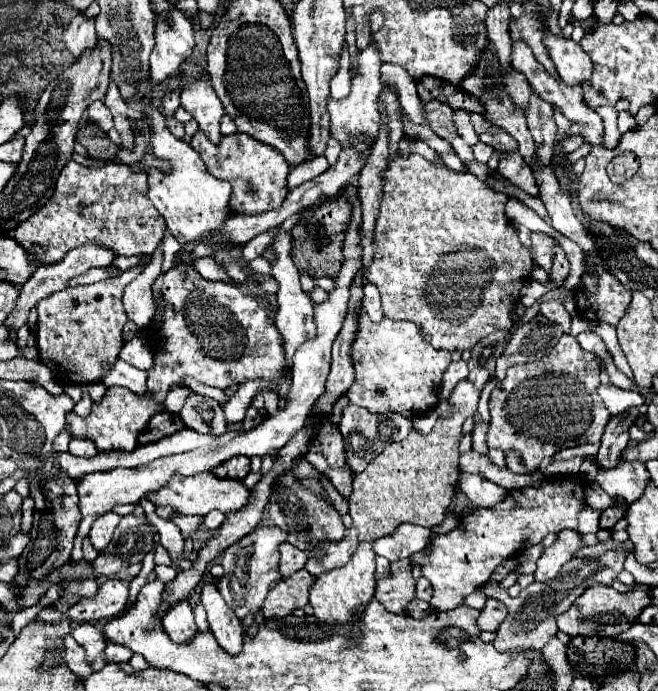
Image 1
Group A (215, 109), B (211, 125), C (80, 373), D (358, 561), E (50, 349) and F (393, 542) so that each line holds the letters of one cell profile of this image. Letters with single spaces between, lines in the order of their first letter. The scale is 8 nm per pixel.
A B
C E
D
F

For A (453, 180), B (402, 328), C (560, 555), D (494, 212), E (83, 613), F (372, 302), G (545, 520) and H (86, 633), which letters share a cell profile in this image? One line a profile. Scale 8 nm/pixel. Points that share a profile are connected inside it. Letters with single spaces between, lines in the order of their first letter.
A D
B
C
E
F
G
H

